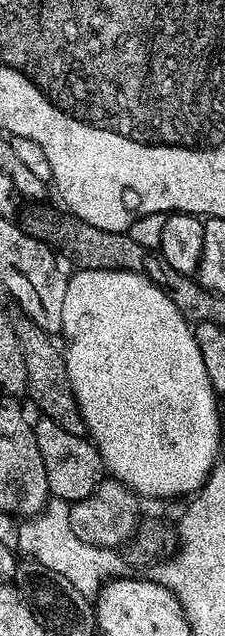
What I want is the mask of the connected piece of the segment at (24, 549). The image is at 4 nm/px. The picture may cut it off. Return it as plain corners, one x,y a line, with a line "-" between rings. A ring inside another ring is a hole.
52,497
41,516
24,521
20,526
23,527
20,530
18,527
17,530
18,553
41,563
44,570
52,570
65,576
65,580
69,580
69,584
73,584
73,588
77,588
77,592
81,592
88,600
98,595
101,584
124,573
124,559
120,555
119,559
115,550
105,550
100,546
85,544
85,540
81,540
77,532
73,532
69,504
65,500

